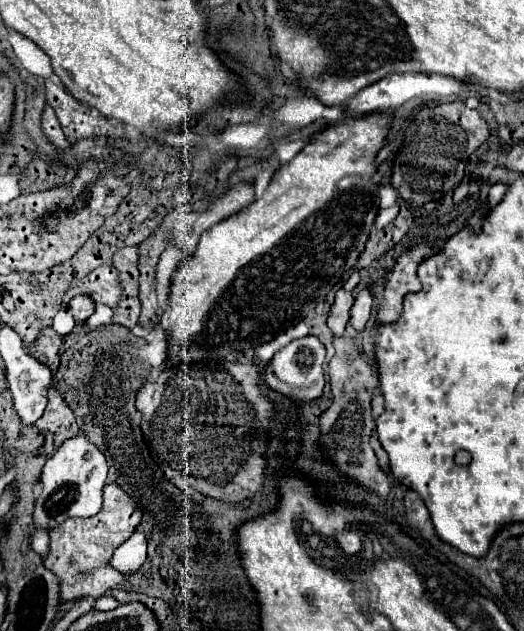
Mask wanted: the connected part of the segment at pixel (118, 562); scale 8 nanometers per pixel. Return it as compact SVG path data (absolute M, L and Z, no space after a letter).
M135 531L131 539L127 539L123 545L115 549L113 557L109 559L109 565L123 575L135 575L141 569L145 557L147 557L147 539L141 531Z

